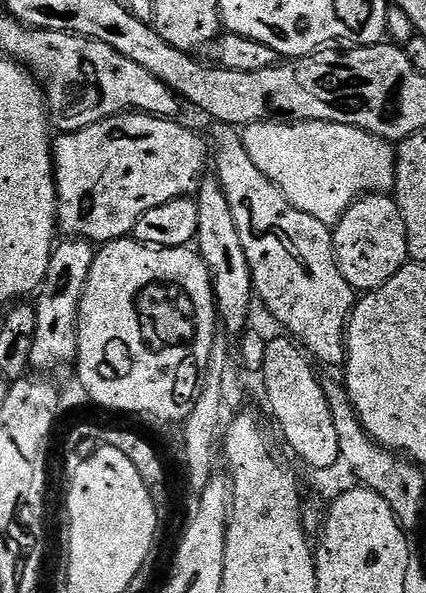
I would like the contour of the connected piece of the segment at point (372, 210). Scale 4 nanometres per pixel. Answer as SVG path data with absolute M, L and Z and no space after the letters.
M390 194L386 195L365 195L355 200L353 206L341 217L341 221L333 228L335 241L335 260L349 285L354 287L356 292L366 293L375 291L393 273L397 273L408 262L407 234L405 233L405 221L401 217L401 209L398 203Z

